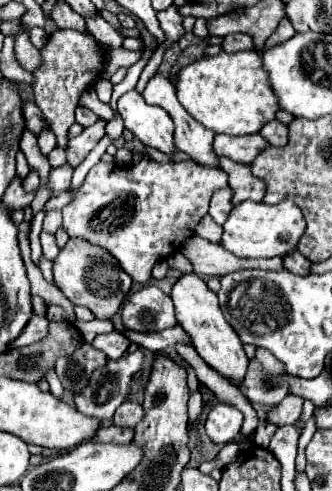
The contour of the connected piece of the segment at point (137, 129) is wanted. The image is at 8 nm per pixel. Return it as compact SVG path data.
M128 91L118 99L118 111L126 129L152 149L172 157L178 149L172 137L172 119L156 105L148 105L138 91Z

